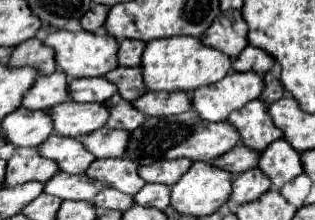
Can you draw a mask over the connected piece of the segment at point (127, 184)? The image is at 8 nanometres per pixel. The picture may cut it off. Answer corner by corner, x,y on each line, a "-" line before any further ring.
124,157
122,159
96,159
86,169
86,175
94,181
104,183
106,187
120,189
122,193
128,193
128,195
136,195
144,187
144,181
138,175
138,165

